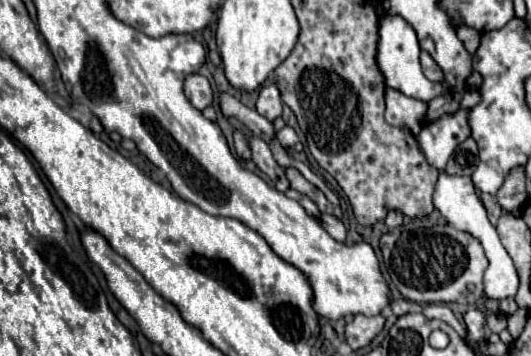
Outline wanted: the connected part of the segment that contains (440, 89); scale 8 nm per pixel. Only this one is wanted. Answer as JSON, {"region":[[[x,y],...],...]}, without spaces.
{"region":[[[384,17],[380,25],[380,39],[378,39],[378,67],[384,75],[384,81],[388,87],[398,89],[400,93],[408,97],[416,97],[422,101],[430,101],[434,97],[444,95],[448,89],[442,83],[432,83],[424,77],[422,67],[420,67],[420,47],[418,47],[418,37],[412,25],[408,25],[402,17]]]}

